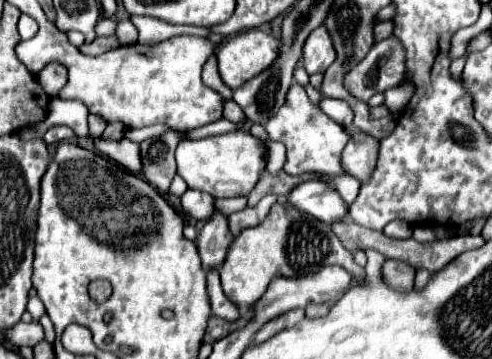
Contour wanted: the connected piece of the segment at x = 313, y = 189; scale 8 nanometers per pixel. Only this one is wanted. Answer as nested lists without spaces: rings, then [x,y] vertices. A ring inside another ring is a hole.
[[[321,181],[299,183],[289,193],[287,201],[295,209],[311,217],[317,217],[319,221],[325,221],[327,225],[331,225],[335,219],[339,221],[341,217],[347,217],[347,205],[339,197],[339,193]]]

